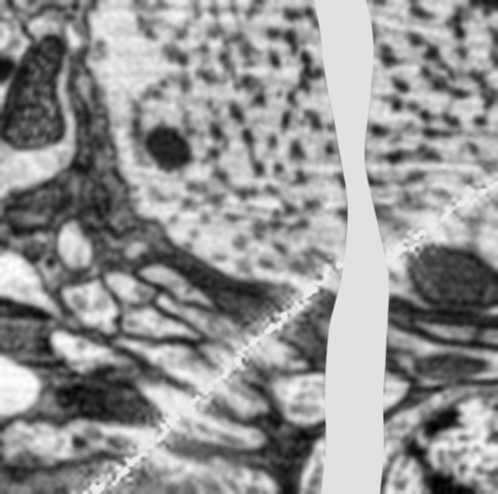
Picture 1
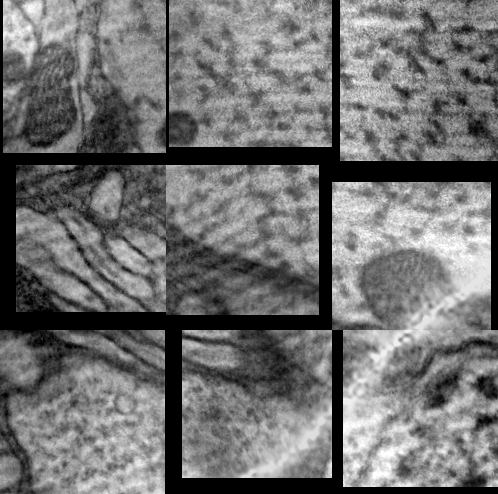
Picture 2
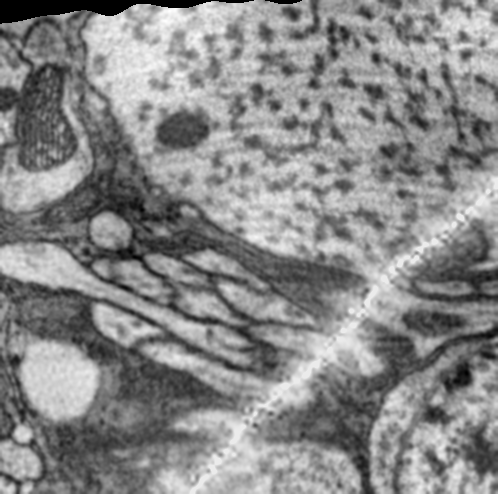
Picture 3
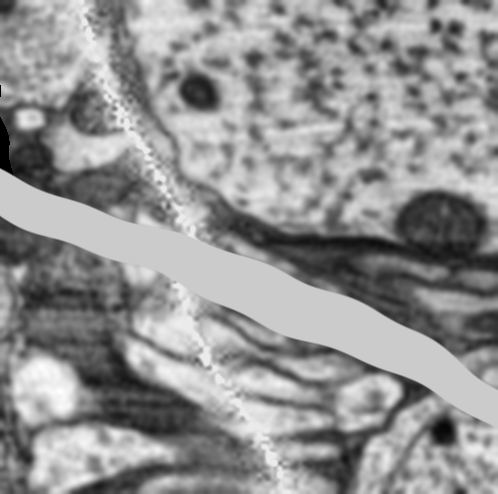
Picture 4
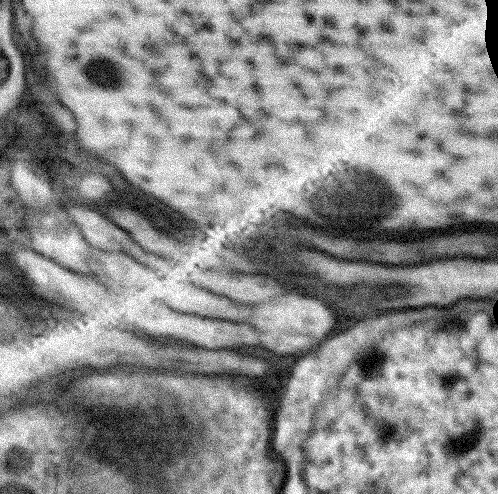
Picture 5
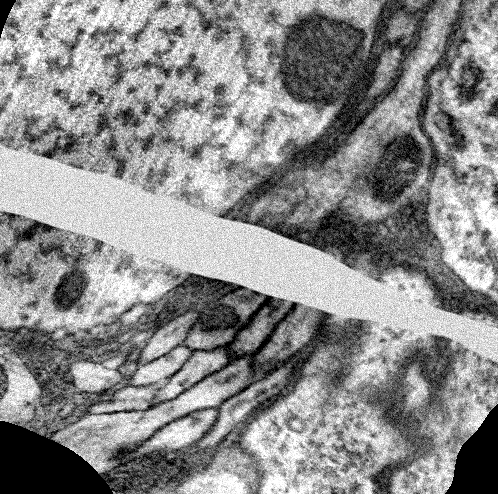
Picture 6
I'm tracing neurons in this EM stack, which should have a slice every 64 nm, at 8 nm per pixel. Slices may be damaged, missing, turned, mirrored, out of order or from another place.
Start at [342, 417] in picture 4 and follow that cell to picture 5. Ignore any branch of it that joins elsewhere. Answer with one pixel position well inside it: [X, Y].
[295, 324]

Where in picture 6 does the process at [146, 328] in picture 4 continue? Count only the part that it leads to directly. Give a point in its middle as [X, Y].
[130, 398]

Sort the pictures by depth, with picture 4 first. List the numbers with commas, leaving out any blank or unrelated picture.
4, 5, 1, 3, 6, 2

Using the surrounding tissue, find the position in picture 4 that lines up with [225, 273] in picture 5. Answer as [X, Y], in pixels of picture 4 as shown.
[290, 349]

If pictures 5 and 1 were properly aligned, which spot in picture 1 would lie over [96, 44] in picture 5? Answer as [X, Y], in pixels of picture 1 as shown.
[159, 112]

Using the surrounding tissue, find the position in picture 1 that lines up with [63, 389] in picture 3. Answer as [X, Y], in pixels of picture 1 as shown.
[6, 392]

